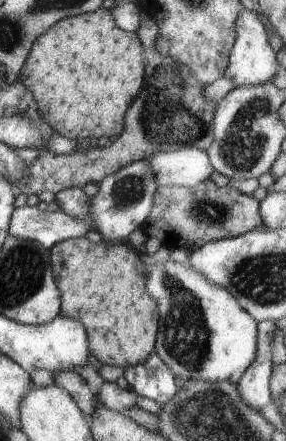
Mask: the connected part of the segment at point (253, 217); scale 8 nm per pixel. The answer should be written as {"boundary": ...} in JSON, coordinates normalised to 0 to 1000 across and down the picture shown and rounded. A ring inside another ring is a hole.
{"boundary":[[[727,408],[682,424],[556,424],[531,481],[493,517],[514,540],[535,535],[580,560],[647,560],[668,574],[713,551],[860,531],[916,506],[906,454],[850,440],[811,417],[766,424]]]}

